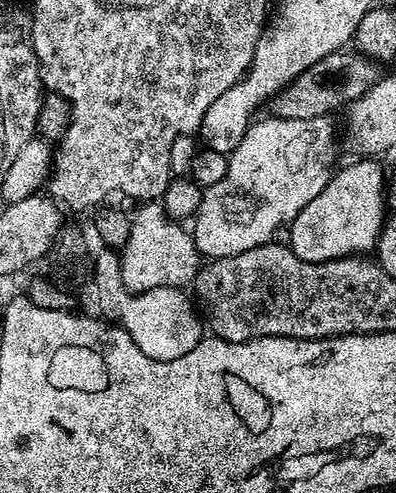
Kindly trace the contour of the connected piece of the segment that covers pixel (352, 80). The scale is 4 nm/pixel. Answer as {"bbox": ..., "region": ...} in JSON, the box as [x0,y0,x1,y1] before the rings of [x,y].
{"bbox":[272,50,380,120],"region":[[[354,50],[328,54],[316,66],[300,74],[272,101],[273,115],[281,120],[303,120],[330,116],[334,111],[345,109],[353,100],[362,97],[380,79],[379,65]]]}

